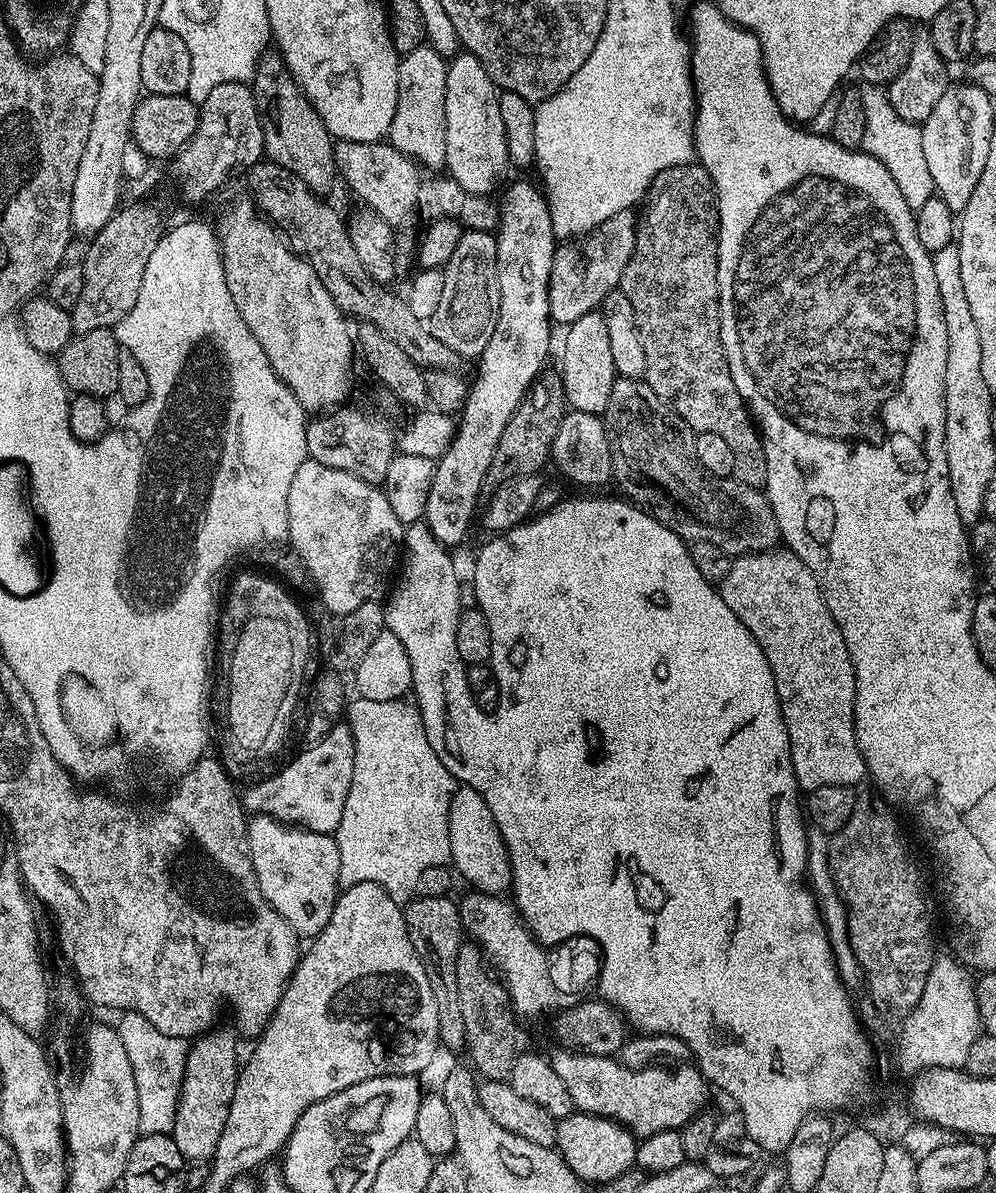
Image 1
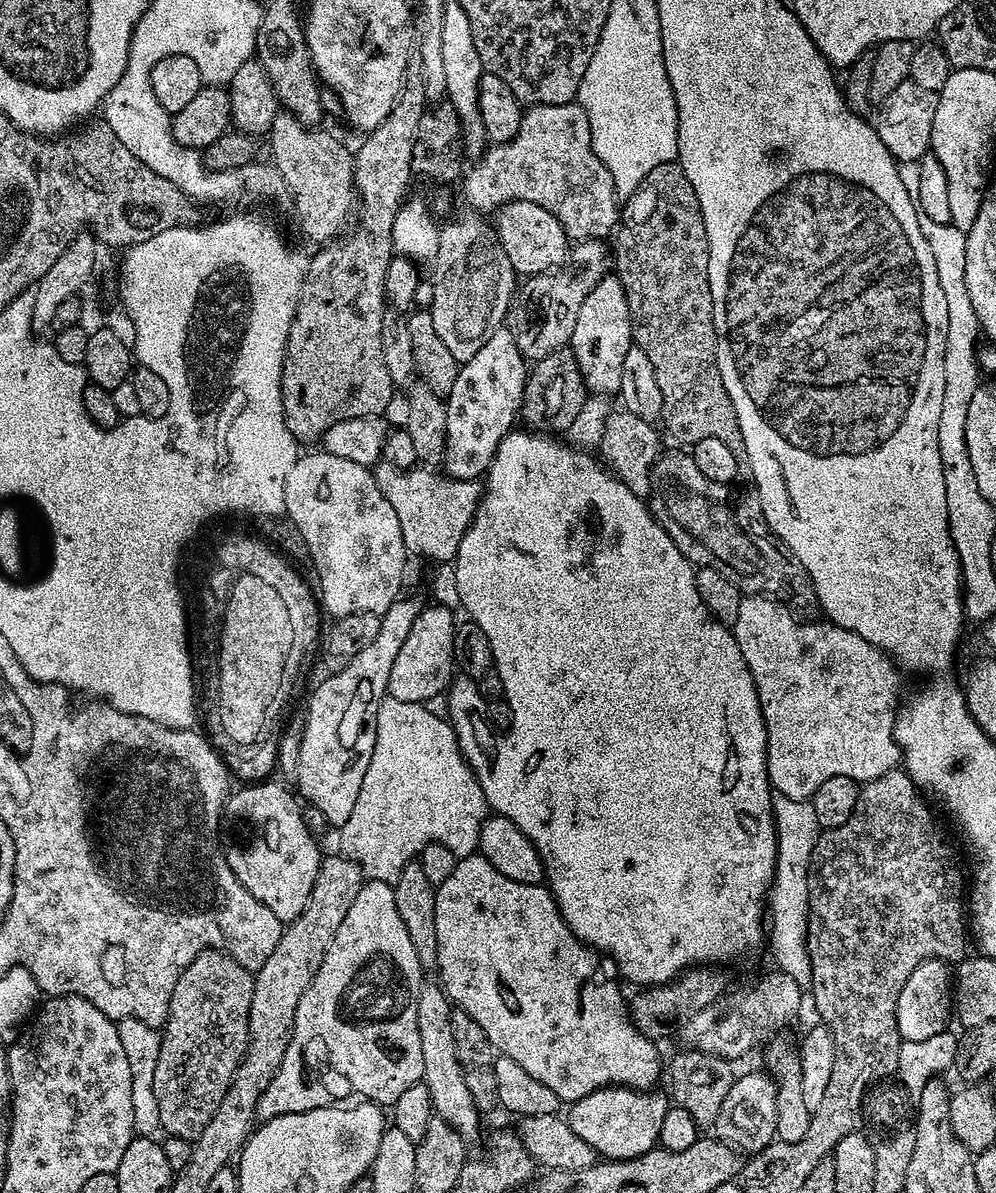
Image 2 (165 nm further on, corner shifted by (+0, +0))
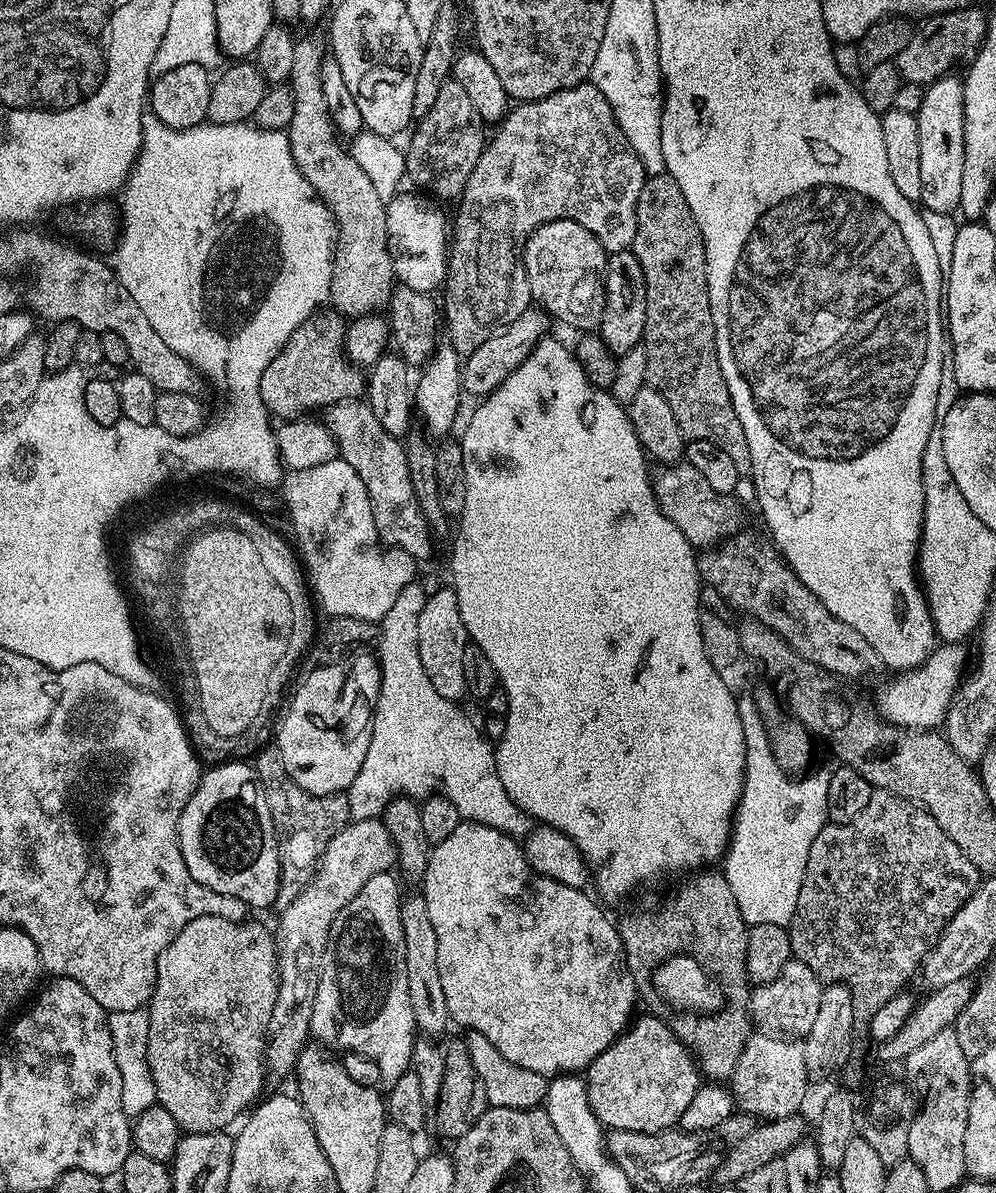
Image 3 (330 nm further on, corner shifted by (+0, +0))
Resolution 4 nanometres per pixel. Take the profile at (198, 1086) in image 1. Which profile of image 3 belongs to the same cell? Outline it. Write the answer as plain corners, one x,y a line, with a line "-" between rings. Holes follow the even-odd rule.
221,916
194,918
189,924
182,926
182,930
176,935
174,942
170,942
170,946
166,946
166,950
162,950
162,954
156,960
156,985
152,991
152,998
146,1005
150,1018
150,1038
148,1039
150,1074
154,1078
157,1104
164,1107
174,1117
174,1122
178,1122
180,1131
184,1134
218,1132
227,1129
229,1127
227,1124
234,1123
233,1125
235,1125
262,1096
260,1091
264,1088
264,1080
266,1081
264,1051
266,1050
266,1038
270,1026
270,1014
274,1014
274,1002
278,994
280,979
276,969
275,935
269,929
267,932
260,924
248,923
227,920

